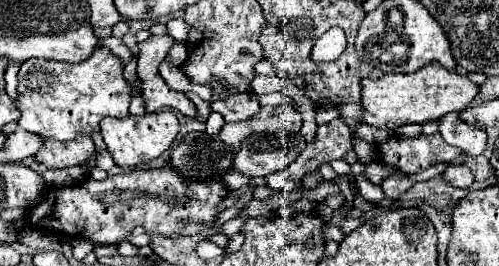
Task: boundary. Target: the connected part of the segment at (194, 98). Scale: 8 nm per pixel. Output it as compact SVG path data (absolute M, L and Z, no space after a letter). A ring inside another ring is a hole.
M188 93L188 97L196 105L196 109L198 109L198 119L200 121L206 121L208 119L208 113L210 113L210 103L208 101L202 101L196 93Z

